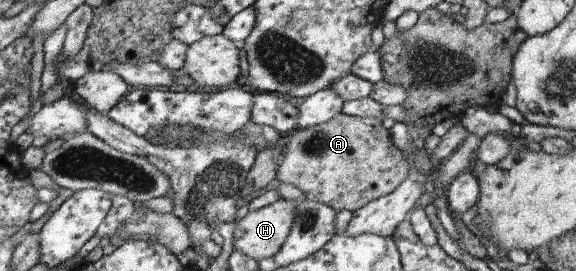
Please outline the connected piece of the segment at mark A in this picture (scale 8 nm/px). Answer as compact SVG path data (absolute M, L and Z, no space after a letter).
M341 112L329 122L298 127L286 137L284 159L277 170L278 180L298 187L306 196L305 200L328 204L338 212L357 212L369 202L395 192L411 174L411 162L393 144L391 132L383 128L381 122L381 118L356 117Z

